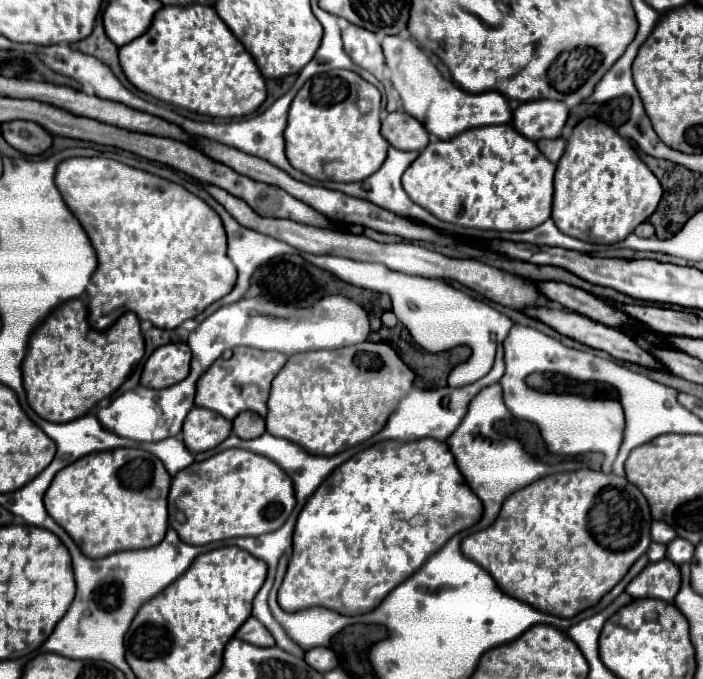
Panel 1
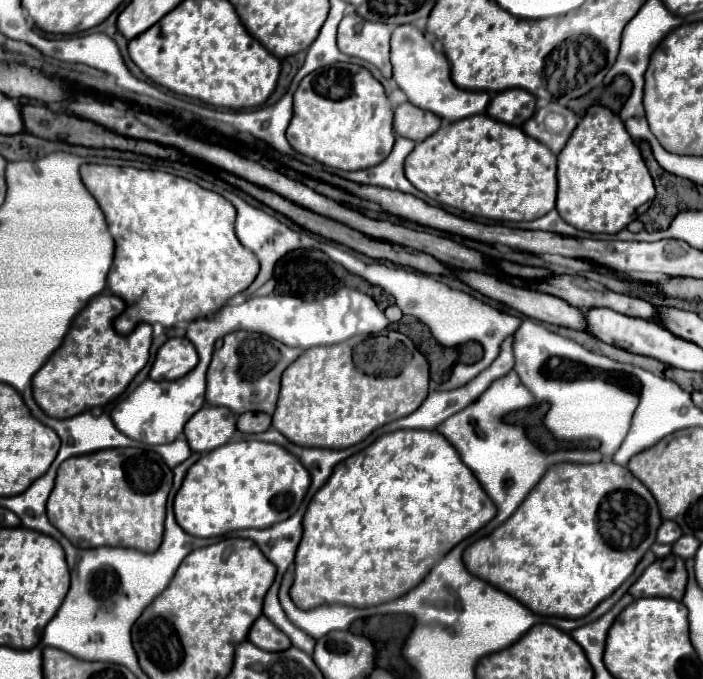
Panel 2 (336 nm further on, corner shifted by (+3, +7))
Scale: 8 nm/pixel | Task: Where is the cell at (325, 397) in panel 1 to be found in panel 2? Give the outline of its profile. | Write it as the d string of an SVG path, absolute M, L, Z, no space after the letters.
M348 344L308 348L300 358L296 358L282 376L282 386L278 394L278 406L272 414L272 426L280 430L294 444L314 446L314 448L348 448L362 442L372 430L398 420L414 412L428 394L428 362L420 352L414 352L414 358L398 376L392 378L374 378L364 376L352 364L352 348Z

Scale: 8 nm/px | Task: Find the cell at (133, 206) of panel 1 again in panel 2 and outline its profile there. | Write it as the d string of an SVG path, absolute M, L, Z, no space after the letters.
M82 164L80 176L102 208L110 234L116 242L108 288L114 296L126 302L124 314L114 320L114 330L118 334L132 332L138 322L160 322L164 328L170 328L178 322L214 314L228 298L246 290L256 278L260 270L258 260L238 242L234 234L236 210L224 196L168 172L138 170L130 166Z

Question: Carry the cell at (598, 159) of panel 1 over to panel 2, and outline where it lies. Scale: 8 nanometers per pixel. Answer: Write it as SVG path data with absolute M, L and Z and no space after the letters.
M590 106L558 154L558 214L578 230L618 234L654 200L654 180L622 120L604 106Z

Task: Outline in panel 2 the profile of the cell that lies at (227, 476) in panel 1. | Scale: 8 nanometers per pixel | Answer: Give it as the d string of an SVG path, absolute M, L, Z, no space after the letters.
M260 440L228 442L204 454L188 470L174 498L174 516L184 532L198 538L242 528L268 528L296 512L308 484L308 470L284 448Z

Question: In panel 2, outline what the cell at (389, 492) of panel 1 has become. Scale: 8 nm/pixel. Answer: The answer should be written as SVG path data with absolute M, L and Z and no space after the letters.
M396 430L382 434L364 452L336 464L332 476L312 496L302 518L304 534L294 558L290 598L302 610L322 604L366 608L396 600L412 590L458 542L488 524L492 516L496 516L496 506L440 432Z

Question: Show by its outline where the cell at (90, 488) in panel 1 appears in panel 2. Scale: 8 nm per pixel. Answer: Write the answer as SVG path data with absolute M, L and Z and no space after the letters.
M112 448L94 454L68 458L56 476L54 490L48 498L46 510L54 528L58 528L74 546L122 546L142 552L154 552L162 544L166 500L172 488L172 470L154 450L144 448Z

